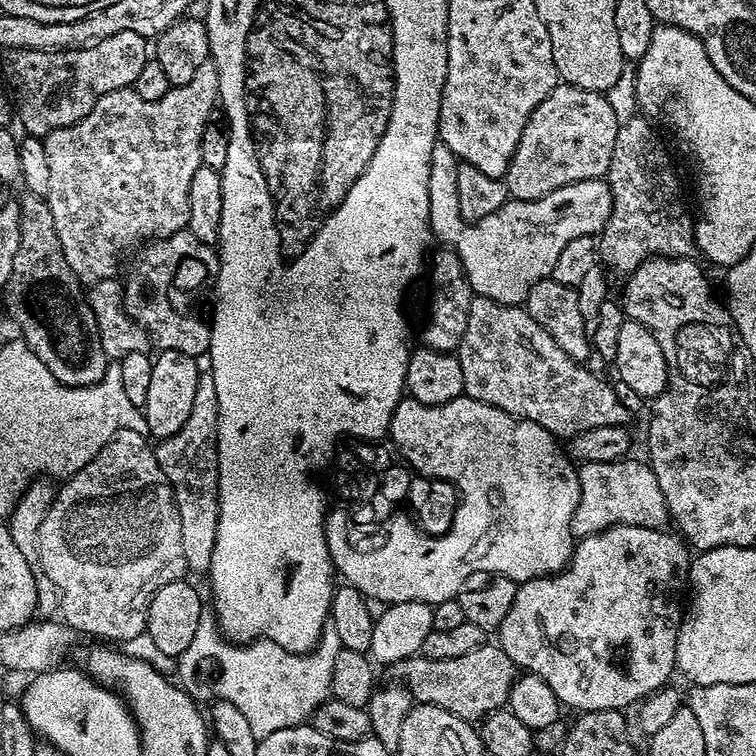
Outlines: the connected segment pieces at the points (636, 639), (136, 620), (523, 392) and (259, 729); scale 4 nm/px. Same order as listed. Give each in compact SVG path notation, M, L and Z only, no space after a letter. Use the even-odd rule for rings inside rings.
M619 524L593 536L585 536L573 547L572 559L567 568L557 572L555 576L539 576L533 580L525 580L519 585L514 595L513 606L506 613L498 629L498 643L502 651L516 663L517 669L542 678L550 690L559 698L565 709L576 708L577 713L594 710L628 710L628 707L639 705L645 696L667 685L668 680L677 671L676 643L680 633L680 621L685 619L686 589L689 587L688 570L690 567L690 548L675 531L668 532L664 528L647 528L646 526L626 526Z
M129 428L114 434L85 468L61 483L64 485L53 495L50 510L42 518L42 530L38 530L34 556L42 576L44 571L45 578L60 595L63 623L77 633L100 636L96 638L106 642L123 642L145 635L154 594L166 582L185 579L188 572L176 497L158 466L153 445L148 443L148 436Z
M473 295L466 314L466 334L458 349L462 366L462 382L467 396L486 402L519 420L529 420L557 438L571 438L579 432L594 430L598 426L627 425L628 408L620 396L600 376L595 376L581 361L570 358L550 334L534 318L527 307L499 304L485 296Z
M206 610L198 618L198 630L190 646L176 660L174 676L197 702L215 697L238 706L254 729L256 739L262 741L274 734L274 730L296 728L311 721L314 710L332 696L330 678L334 674L334 658L338 658L340 650L338 634L330 622L325 624L320 641L310 652L288 652L263 638L246 644L229 642L222 638L215 611Z

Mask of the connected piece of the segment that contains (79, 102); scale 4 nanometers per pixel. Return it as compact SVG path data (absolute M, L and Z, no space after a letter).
M126 30L83 48L17 48L9 51L7 56L4 76L12 87L10 100L14 105L15 119L18 124L20 120L27 135L43 138L62 126L86 118L94 102L107 92L131 88L134 78L138 78L142 66L146 66L150 58L150 44L142 34Z

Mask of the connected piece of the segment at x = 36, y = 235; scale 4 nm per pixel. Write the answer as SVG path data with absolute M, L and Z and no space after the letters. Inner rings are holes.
M24 194L18 203L22 238L18 241L14 270L10 270L10 282L2 292L4 304L20 327L19 335L58 382L71 388L89 388L100 383L110 361L96 335L96 320L82 281L70 270L66 254L62 254L62 242L58 242L47 199Z

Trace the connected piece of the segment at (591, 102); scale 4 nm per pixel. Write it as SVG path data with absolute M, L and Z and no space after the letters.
M557 83L556 88L530 114L526 130L514 150L512 165L504 175L508 195L514 200L537 200L562 186L607 177L614 138L622 121L616 117L607 95Z

